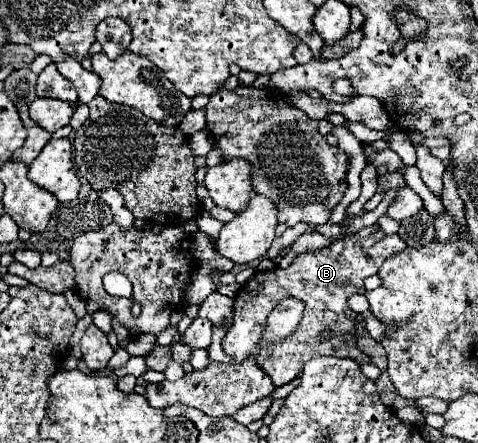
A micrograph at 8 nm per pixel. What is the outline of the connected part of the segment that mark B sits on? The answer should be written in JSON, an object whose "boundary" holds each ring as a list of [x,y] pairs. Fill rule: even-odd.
{"boundary":[[[371,225],[351,237],[333,241],[329,247],[317,253],[297,255],[287,269],[281,269],[277,265],[269,271],[255,273],[235,295],[235,323],[223,339],[223,351],[231,355],[237,363],[253,357],[257,365],[273,379],[275,387],[291,383],[295,377],[301,375],[303,365],[319,355],[349,357],[359,365],[369,363],[369,355],[365,355],[357,347],[357,313],[349,309],[347,299],[363,287],[363,281],[369,275],[379,273],[387,257],[401,253],[405,247],[405,241],[397,233],[385,235],[379,225]],[[289,297],[305,303],[303,319],[289,337],[283,337],[277,343],[263,343],[262,330],[269,313],[279,301]],[[323,331],[331,331],[331,337],[321,339]]]}

